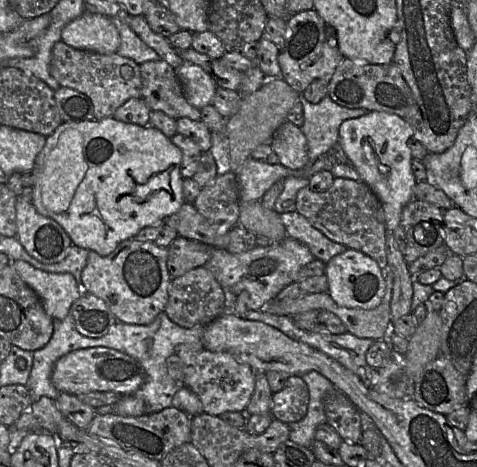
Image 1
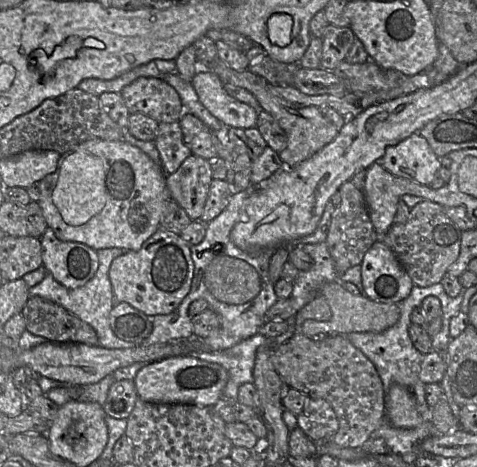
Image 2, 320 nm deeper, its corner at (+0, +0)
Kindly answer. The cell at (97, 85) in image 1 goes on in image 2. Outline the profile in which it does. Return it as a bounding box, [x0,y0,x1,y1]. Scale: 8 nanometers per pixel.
[120,77,184,123]

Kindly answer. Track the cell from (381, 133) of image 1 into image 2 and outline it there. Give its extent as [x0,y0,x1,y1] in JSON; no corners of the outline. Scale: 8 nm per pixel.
[376,133,442,185]

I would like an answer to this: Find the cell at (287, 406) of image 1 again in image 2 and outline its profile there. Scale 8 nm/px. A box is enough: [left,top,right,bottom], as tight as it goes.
[297,396,338,442]

